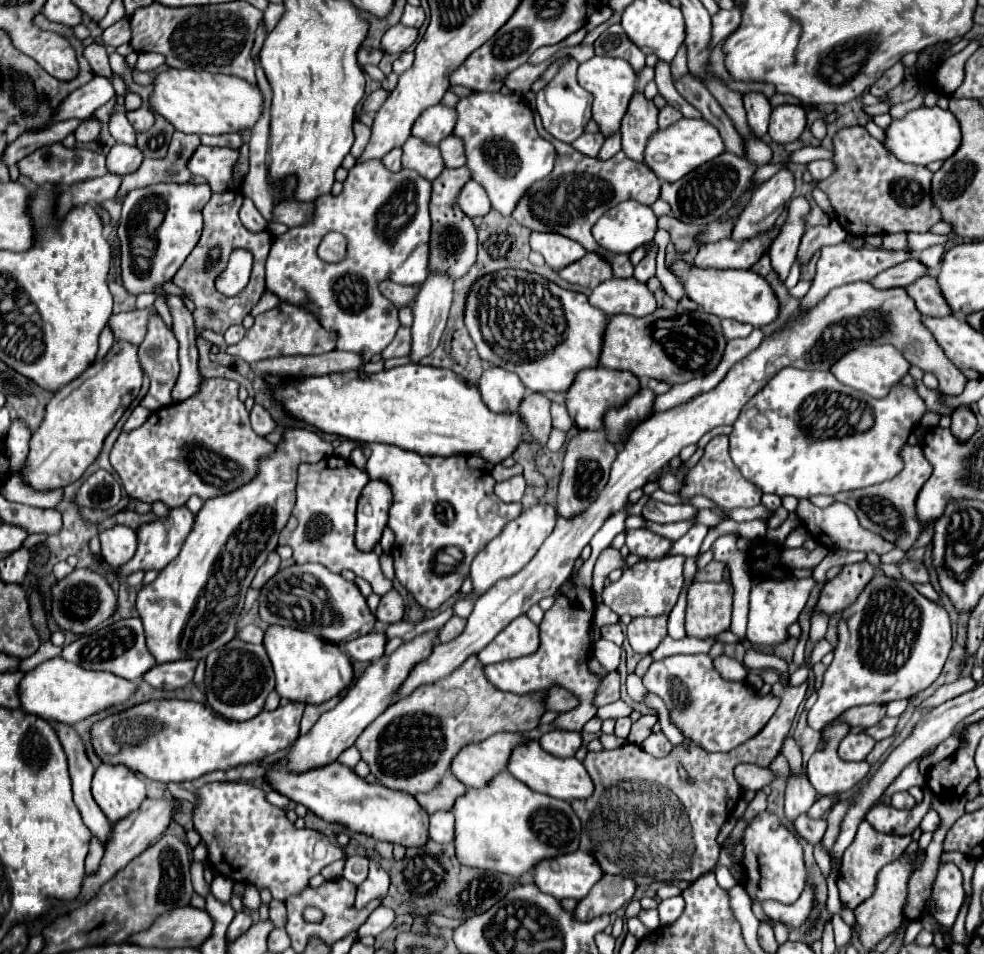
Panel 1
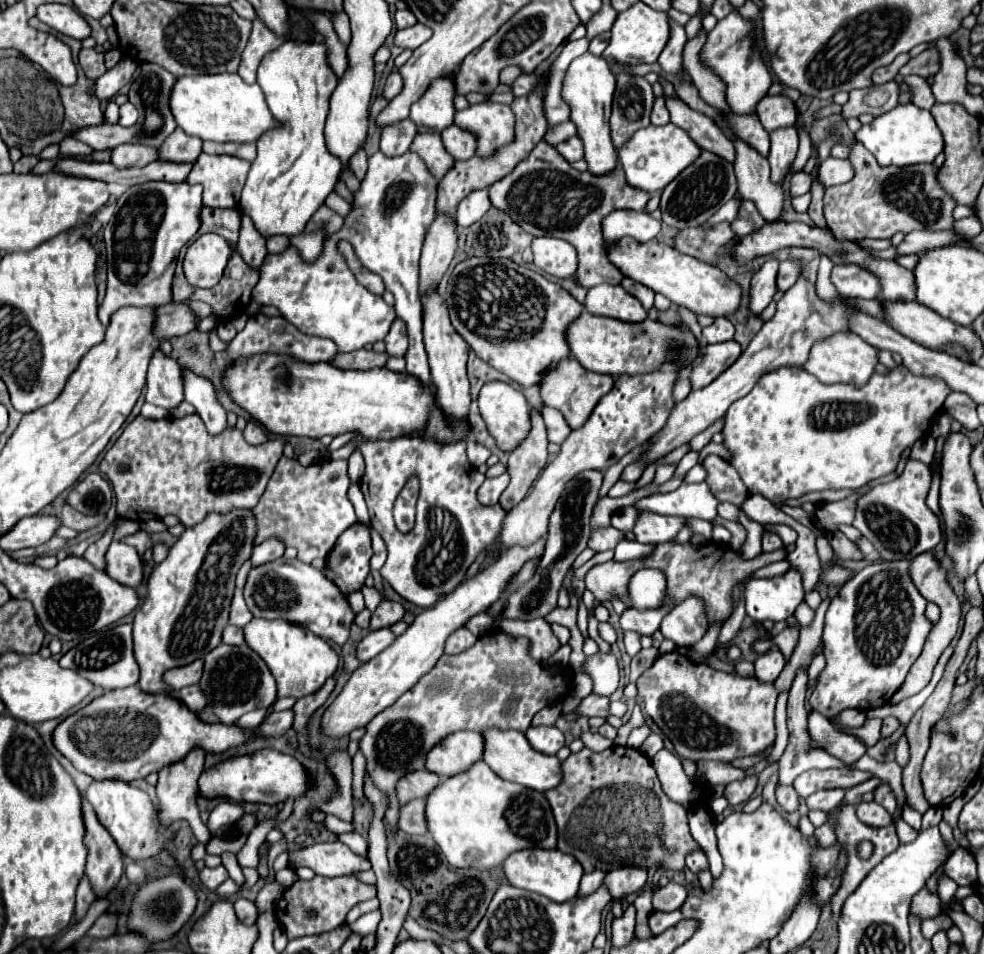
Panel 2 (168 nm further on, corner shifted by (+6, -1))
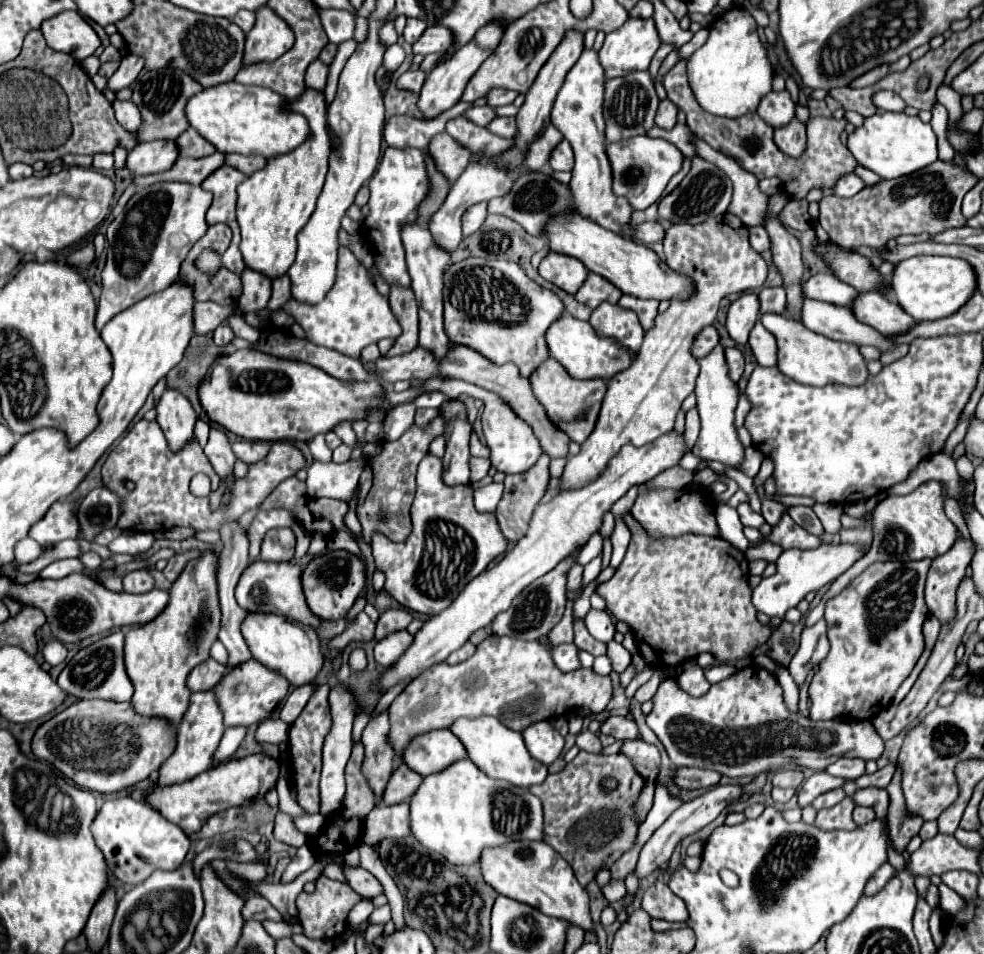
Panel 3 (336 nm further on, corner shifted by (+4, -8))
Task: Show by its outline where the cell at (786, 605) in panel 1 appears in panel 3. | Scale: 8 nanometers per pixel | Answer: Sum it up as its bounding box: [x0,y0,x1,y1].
[753,544,861,618]

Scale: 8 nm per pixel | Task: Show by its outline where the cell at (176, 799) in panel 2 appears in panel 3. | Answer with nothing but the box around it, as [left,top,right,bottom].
[159,692,223,786]

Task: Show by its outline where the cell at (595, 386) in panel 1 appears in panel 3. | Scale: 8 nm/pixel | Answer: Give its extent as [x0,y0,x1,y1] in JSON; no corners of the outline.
[529,358,607,444]

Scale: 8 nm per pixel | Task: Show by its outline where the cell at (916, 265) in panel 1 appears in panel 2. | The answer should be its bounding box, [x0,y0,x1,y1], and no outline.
[831,265,879,299]

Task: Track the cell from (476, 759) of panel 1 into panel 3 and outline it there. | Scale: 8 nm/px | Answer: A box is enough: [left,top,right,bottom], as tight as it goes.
[403,730,467,776]

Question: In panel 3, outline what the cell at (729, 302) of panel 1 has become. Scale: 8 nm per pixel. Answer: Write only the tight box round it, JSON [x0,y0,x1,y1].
[545,216,693,300]

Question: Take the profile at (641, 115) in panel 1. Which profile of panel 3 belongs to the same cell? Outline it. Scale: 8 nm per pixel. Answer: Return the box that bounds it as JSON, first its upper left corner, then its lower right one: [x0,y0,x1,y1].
[603,72,659,142]

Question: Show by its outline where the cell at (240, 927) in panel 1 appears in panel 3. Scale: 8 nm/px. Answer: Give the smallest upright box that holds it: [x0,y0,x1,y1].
[243,896,283,922]

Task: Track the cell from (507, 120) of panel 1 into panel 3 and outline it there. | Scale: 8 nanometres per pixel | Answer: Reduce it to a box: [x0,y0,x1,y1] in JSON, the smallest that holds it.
[487,118,517,138]

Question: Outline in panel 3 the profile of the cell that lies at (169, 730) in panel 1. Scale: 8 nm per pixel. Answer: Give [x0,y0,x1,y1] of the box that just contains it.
[33,700,175,792]

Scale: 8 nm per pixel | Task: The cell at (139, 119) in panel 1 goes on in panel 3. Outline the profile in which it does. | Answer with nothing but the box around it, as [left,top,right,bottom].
[113,100,141,132]

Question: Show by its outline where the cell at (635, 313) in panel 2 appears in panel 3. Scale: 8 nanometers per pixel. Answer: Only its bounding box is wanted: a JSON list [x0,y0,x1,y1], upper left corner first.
[589,304,643,350]

